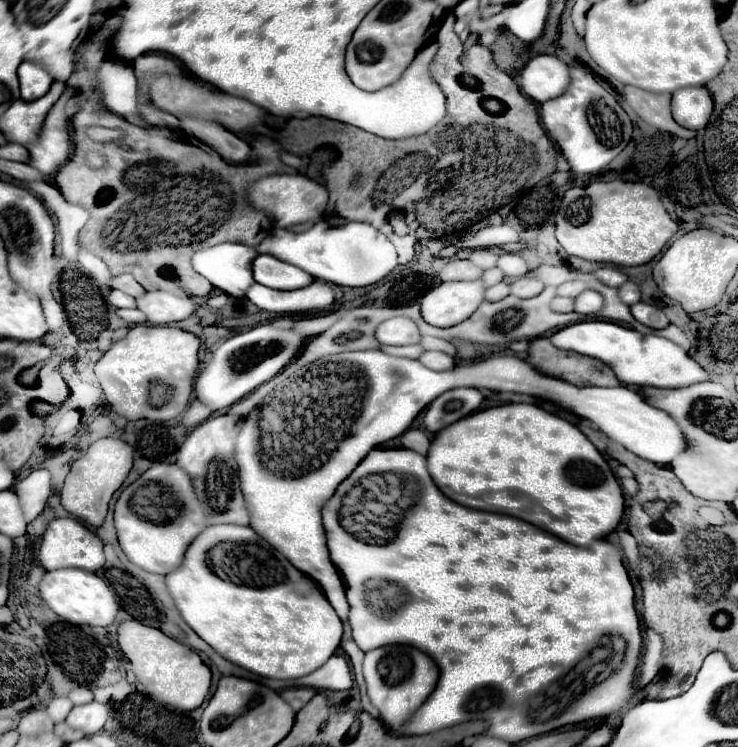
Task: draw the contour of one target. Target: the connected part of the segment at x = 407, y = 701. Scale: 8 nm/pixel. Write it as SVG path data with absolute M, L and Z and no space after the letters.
M384 645L364 653L362 673L368 685L368 697L388 727L400 727L408 721L408 717L432 693L440 675L436 663L426 653L410 645Z

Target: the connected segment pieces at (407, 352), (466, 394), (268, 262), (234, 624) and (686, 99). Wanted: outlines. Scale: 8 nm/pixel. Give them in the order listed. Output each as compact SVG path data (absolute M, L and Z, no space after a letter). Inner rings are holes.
M406 345L406 347L380 347L382 351L390 353L390 355L400 355L400 357L408 357L408 359L418 359L424 353L424 347L420 345Z
M460 387L442 393L440 397L436 397L436 401L432 401L426 407L424 413L426 431L438 433L446 425L456 423L458 419L470 415L480 405L480 401L482 401L482 393L478 389Z
M258 255L252 263L252 271L254 271L254 279L260 285L272 287L272 289L300 289L300 287L308 287L314 277L304 273L302 269L284 263L272 255Z
M212 525L204 529L188 547L182 565L166 575L166 587L180 617L200 639L224 659L260 677L304 677L328 661L342 637L342 621L318 583L304 573L300 575L288 559L284 573L284 555L268 545L258 533L254 541L252 527ZM222 541L254 545L254 555L250 549L232 551L232 555L236 555L236 561L232 559L232 575L240 573L240 585L238 577L232 577L232 581L220 579L208 567L208 551Z
M684 87L672 93L674 121L686 129L704 129L714 109L712 95L706 87Z

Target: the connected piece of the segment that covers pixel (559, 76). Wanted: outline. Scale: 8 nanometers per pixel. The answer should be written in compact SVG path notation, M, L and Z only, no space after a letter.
M536 55L522 71L522 89L536 103L562 95L570 81L570 67L554 55Z

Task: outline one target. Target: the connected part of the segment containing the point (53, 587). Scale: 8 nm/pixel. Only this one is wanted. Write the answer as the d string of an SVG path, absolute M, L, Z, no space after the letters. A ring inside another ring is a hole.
M58 569L58 571L48 571L44 573L40 585L38 585L40 597L44 599L44 603L56 613L60 615L64 621L72 623L72 625L96 625L96 627L106 627L110 623L114 623L116 613L120 609L120 601L118 595L112 591L112 587L108 585L106 579L82 571L82 569Z

